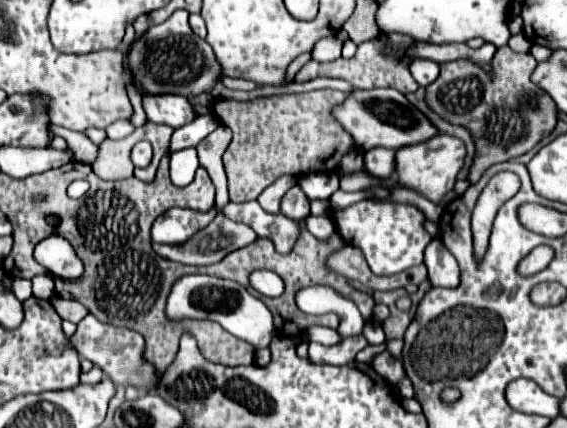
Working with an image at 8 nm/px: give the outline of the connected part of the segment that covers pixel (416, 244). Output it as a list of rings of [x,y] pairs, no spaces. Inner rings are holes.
[[[367,199],[345,209],[331,209],[329,213],[335,231],[345,243],[359,247],[367,259],[367,265],[375,275],[395,275],[409,267],[423,263],[423,251],[431,241],[431,235],[425,231],[425,215],[405,203]]]

